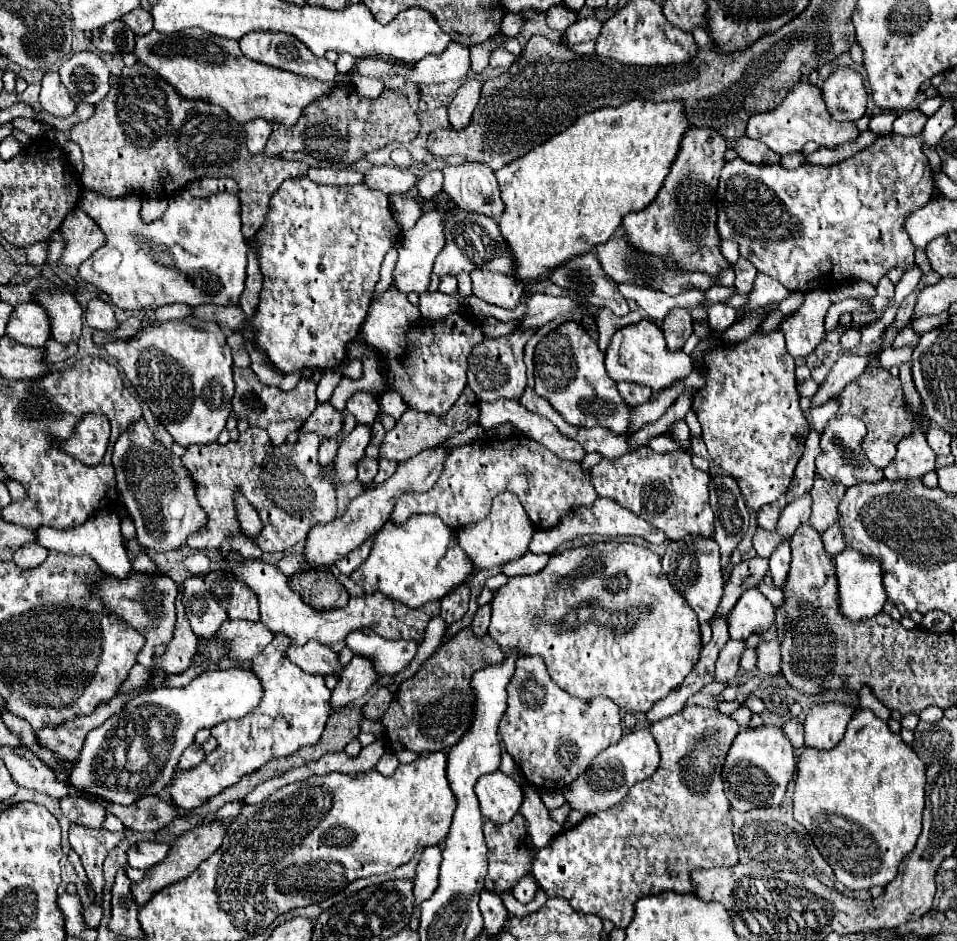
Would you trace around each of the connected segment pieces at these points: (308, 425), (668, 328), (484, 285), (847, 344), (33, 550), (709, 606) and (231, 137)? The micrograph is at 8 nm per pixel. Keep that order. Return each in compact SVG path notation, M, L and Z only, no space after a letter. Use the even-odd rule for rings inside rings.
M320 402L316 410L310 414L310 418L304 422L302 430L314 432L324 438L336 438L342 430L344 414L338 412L330 402Z
M672 310L662 324L662 332L666 338L666 348L668 350L680 350L692 334L690 314L686 310Z
M472 270L472 294L480 300L500 306L500 308L514 308L520 302L522 288L506 274L490 272L490 270Z
M846 330L842 336L840 336L840 346L844 350L852 350L860 344L860 332L858 330Z
M30 542L30 546L20 546L14 552L14 564L42 564L48 558L48 550L38 546L36 542Z
M686 536L682 540L672 540L666 548L666 554L662 556L662 570L676 588L676 592L682 594L686 602L692 606L692 610L698 614L700 624L708 622L716 614L718 602L722 598L724 578L720 572L718 544L712 538Z
M136 62L132 68L124 68L118 78L112 80L110 92L102 102L96 104L96 112L90 120L74 124L68 132L70 140L76 142L84 154L84 176L82 184L88 190L98 190L106 196L158 196L170 198L180 192L188 182L200 178L234 178L240 186L240 202L242 202L242 232L250 240L266 222L266 214L270 210L270 198L274 190L286 178L306 176L308 166L302 162L290 162L284 158L268 158L264 154L252 156L246 148L246 136L242 126L220 106L214 106L204 100L186 100L178 96L178 92L162 80L154 70Z

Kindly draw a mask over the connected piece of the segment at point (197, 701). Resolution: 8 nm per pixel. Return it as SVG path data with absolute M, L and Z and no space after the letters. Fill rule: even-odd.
M226 668L226 670L210 670L200 674L188 686L182 688L156 688L142 696L130 700L120 714L106 720L102 726L94 728L86 736L86 746L82 750L82 758L78 758L70 772L70 784L74 790L82 790L94 796L100 796L108 802L132 804L134 800L154 794L162 796L164 788L174 778L178 758L194 742L194 734L202 728L212 728L224 720L238 720L244 718L250 710L258 708L262 702L262 682L258 682L256 674L250 668Z

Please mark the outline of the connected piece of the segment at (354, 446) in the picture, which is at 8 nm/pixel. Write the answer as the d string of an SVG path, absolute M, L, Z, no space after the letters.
M356 426L346 438L342 438L338 454L332 464L322 468L322 476L332 484L350 484L356 480L356 464L364 456L364 448L370 442L370 426Z

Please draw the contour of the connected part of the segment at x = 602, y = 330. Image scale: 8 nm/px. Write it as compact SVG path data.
M598 308L598 318L594 318L594 320L598 326L598 346L604 352L612 334L616 332L616 328L639 322L642 320L642 316L638 311L630 311L626 316L617 317L606 308Z

